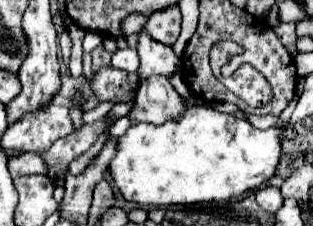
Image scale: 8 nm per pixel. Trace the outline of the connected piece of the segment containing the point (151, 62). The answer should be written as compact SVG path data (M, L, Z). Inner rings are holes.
M145 33L139 37L137 53L139 53L139 59L141 59L141 67L137 71L141 81L145 81L153 75L171 77L173 73L177 73L177 69L181 65L181 59L173 53L171 47L153 41Z

